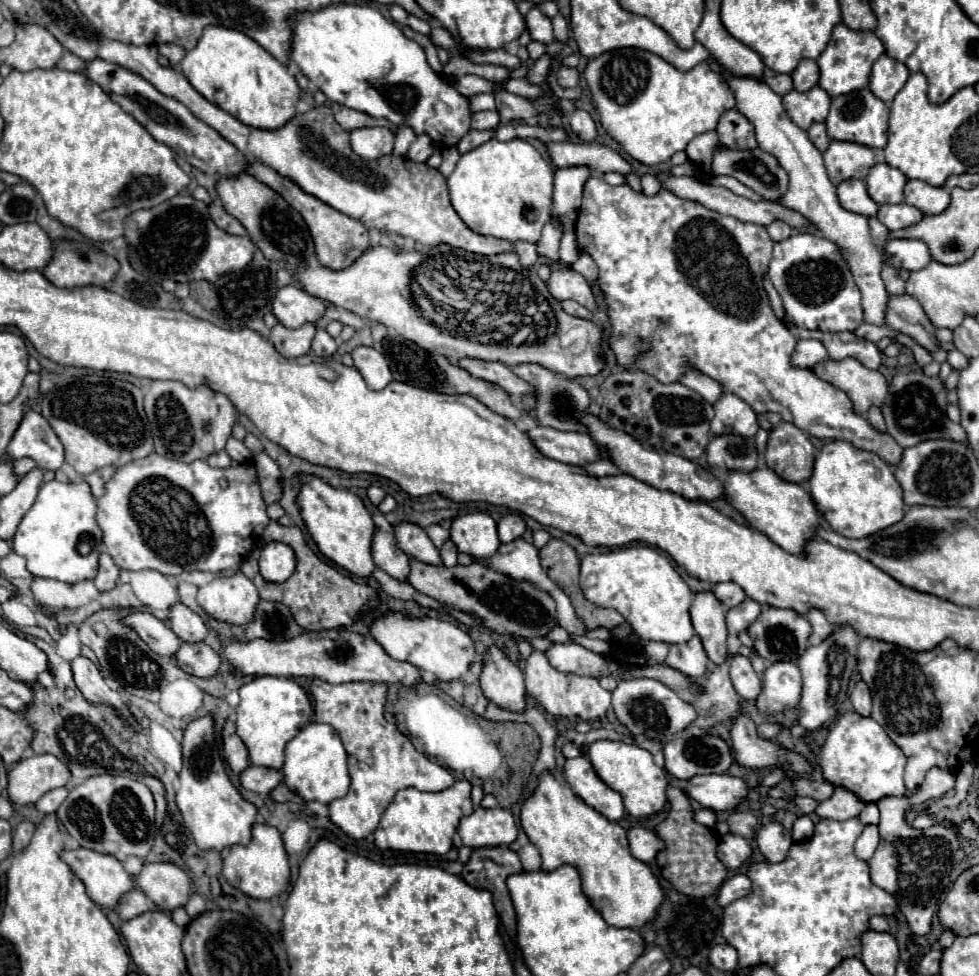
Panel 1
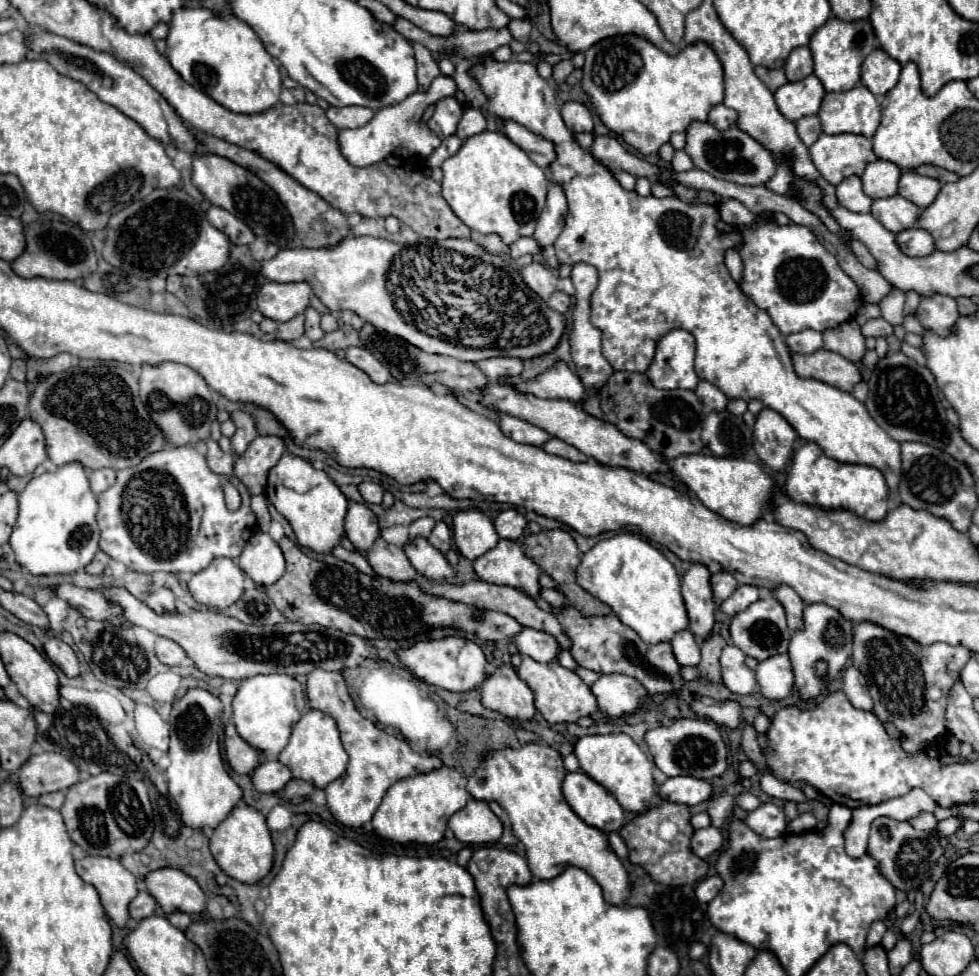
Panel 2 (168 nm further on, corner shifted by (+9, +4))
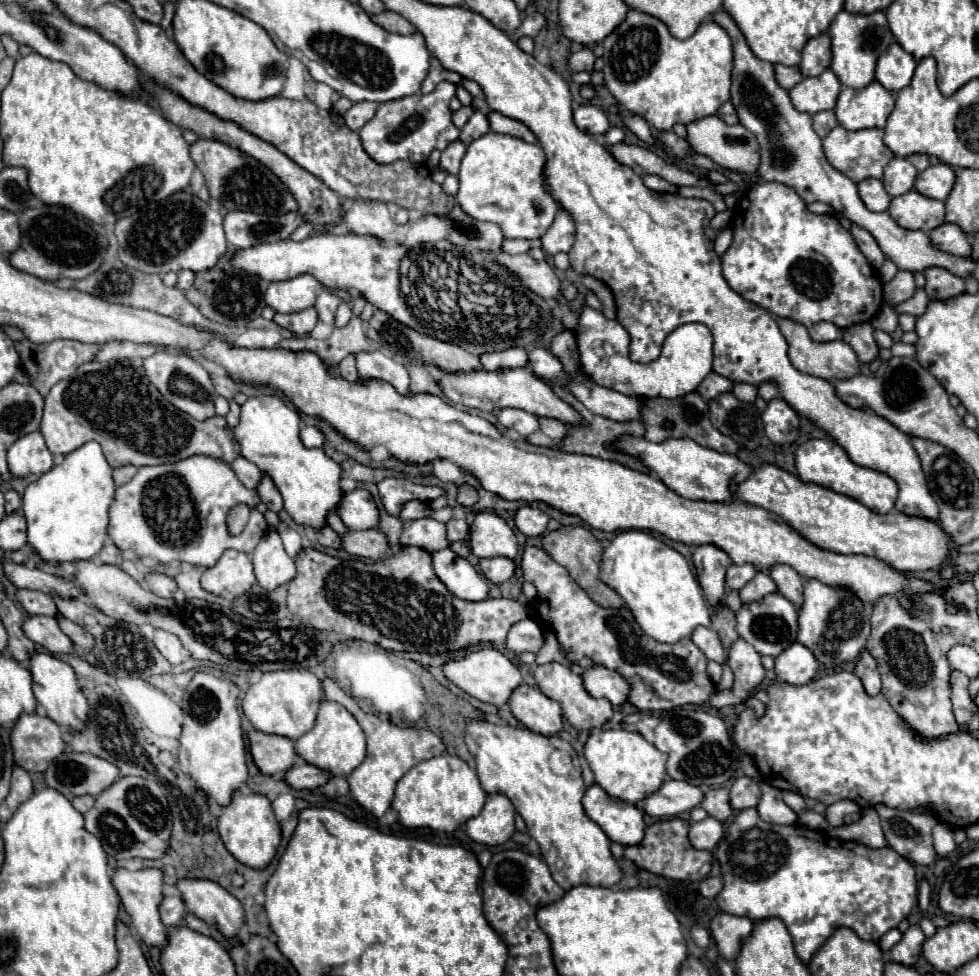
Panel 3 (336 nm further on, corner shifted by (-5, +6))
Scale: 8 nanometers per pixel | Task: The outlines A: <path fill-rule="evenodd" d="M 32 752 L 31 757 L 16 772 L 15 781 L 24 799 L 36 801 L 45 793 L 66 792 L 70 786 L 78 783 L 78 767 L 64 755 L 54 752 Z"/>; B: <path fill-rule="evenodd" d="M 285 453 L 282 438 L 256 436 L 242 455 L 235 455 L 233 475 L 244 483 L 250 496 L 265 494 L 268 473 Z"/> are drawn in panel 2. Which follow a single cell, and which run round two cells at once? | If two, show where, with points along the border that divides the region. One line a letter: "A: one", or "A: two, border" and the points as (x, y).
A: one
B: one

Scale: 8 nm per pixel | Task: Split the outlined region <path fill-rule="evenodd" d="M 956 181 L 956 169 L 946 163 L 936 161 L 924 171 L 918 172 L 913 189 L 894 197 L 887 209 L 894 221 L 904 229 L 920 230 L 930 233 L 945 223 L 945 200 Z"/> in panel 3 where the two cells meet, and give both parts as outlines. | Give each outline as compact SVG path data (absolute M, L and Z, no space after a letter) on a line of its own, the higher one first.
M936 161L924 171L918 172L913 188L925 197L947 200L956 181L956 169Z
M914 188L894 197L887 212L900 227L928 234L943 225L946 216L945 201L925 197Z

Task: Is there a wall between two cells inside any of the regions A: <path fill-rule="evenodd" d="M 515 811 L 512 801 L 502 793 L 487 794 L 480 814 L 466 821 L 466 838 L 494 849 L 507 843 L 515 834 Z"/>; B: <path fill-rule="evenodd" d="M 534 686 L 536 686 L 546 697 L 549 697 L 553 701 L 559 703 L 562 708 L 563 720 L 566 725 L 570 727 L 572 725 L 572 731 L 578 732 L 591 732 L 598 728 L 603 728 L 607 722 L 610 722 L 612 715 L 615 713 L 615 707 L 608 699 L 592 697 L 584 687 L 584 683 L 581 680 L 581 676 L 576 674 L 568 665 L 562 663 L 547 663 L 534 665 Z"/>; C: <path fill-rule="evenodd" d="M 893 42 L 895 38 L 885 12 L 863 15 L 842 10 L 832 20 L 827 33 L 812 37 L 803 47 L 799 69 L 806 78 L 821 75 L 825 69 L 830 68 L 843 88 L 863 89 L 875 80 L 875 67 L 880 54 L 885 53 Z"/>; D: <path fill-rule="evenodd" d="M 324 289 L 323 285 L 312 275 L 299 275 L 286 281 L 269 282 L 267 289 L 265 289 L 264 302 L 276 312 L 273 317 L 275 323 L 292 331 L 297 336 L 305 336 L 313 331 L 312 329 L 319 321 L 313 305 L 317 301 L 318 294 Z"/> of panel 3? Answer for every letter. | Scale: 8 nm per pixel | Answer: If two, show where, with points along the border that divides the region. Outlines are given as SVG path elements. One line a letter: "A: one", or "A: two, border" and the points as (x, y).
A: one
B: one
C: two, border (827, 32), (830, 39), (831, 52), (829, 67)
D: two, border (312, 306), (295, 312), (276, 312)

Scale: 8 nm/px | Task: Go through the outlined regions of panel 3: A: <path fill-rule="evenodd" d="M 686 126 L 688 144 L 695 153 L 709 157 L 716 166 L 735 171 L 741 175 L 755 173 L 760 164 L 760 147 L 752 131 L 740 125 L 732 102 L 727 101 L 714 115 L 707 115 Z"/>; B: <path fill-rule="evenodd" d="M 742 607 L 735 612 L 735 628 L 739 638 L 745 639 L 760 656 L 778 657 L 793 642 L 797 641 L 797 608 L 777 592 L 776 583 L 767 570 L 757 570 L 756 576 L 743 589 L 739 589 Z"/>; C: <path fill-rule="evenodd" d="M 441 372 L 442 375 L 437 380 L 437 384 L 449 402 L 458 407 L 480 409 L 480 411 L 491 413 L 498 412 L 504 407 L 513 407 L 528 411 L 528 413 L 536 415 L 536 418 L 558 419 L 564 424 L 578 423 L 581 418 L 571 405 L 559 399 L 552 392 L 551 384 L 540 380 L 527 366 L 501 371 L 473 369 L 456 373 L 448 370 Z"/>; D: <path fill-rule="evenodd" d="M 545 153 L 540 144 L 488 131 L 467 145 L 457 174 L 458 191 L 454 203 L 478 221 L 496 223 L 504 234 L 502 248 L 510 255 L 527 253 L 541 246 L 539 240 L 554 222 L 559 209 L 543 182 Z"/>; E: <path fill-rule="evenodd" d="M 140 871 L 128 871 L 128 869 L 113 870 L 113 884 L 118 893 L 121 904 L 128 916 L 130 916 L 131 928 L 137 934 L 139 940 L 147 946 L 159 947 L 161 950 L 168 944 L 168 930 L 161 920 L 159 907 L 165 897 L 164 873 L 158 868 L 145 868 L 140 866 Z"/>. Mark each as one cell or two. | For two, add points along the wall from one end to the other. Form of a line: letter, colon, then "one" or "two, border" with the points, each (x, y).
A: two, border (714, 114), (728, 124), (739, 122)
B: two, border (776, 592), (769, 592), (759, 600), (748, 601), (743, 604)
C: one
D: two, border (505, 239), (536, 238), (538, 240)
E: one

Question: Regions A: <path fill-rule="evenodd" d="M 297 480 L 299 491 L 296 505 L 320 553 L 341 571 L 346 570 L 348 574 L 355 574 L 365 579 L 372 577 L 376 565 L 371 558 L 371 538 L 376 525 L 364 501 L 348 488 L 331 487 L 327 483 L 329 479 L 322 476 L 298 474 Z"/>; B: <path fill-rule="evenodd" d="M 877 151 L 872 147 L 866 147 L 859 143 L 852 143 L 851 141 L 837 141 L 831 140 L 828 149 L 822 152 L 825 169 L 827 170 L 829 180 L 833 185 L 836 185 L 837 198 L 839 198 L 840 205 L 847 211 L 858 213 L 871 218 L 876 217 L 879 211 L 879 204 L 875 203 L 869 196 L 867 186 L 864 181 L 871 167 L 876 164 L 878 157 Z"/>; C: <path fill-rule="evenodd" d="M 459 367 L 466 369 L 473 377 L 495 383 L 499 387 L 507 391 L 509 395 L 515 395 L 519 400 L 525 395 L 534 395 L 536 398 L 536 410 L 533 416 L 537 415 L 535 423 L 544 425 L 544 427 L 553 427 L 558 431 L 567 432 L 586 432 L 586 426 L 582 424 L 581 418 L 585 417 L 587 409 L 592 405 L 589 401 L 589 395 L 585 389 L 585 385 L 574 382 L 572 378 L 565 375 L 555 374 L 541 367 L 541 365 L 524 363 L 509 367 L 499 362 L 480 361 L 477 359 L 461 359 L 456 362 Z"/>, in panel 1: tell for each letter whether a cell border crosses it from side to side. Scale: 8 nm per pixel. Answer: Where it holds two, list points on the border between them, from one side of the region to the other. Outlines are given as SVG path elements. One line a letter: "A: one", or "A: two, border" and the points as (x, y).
A: one
B: two, border (863, 180), (848, 178), (836, 186)
C: two, border (511, 368), (515, 374), (526, 380), (534, 388), (535, 394)

